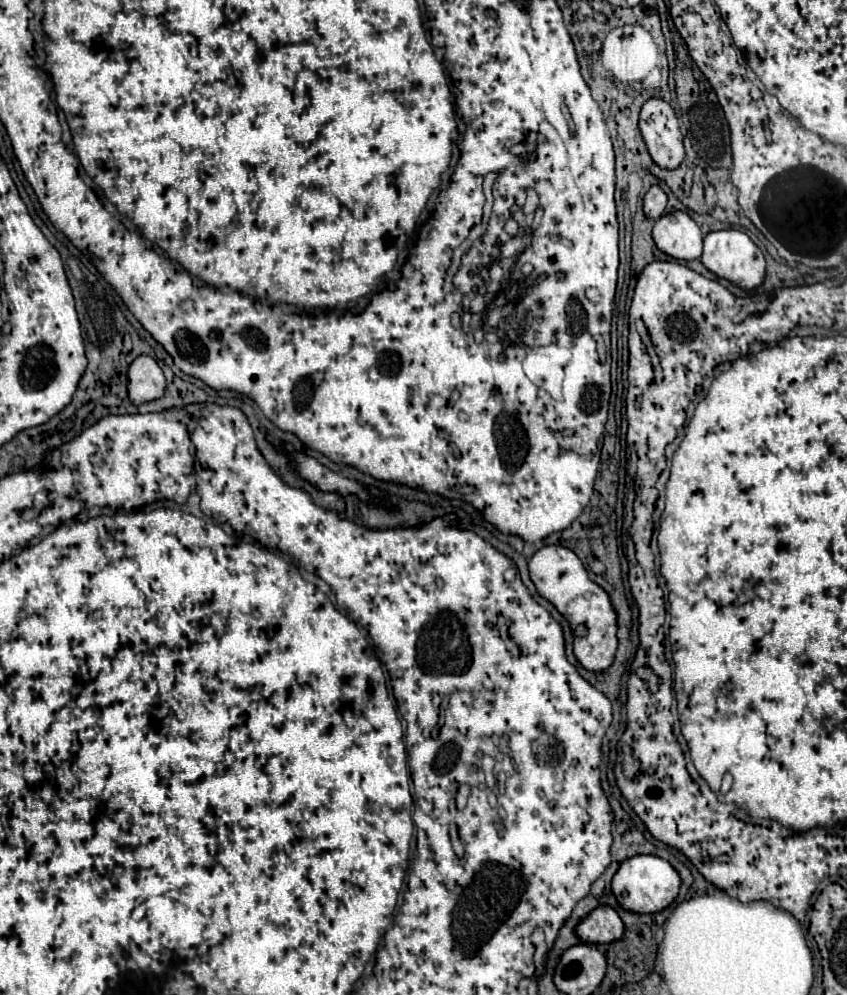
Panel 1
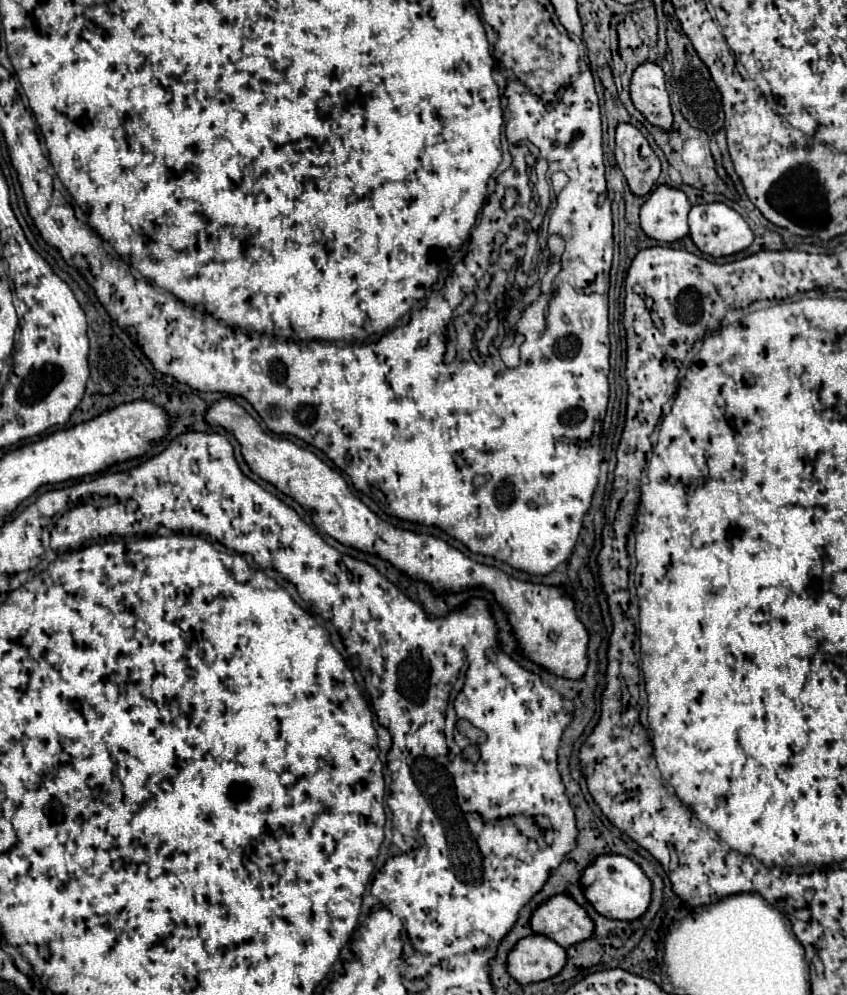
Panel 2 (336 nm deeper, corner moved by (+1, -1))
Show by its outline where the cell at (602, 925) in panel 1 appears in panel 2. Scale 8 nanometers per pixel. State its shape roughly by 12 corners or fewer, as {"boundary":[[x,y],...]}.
{"boundary":[[566,894],[532,912],[530,928],[562,948],[590,938],[594,924]]}

